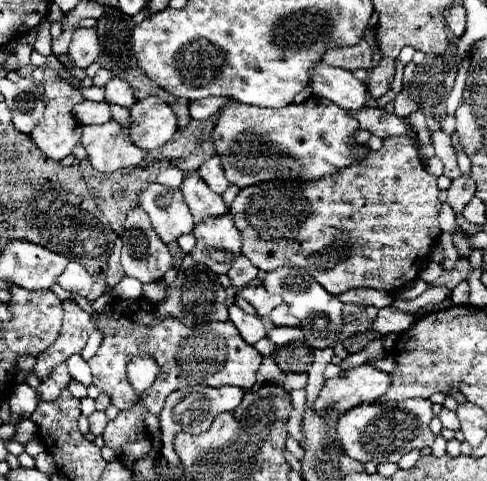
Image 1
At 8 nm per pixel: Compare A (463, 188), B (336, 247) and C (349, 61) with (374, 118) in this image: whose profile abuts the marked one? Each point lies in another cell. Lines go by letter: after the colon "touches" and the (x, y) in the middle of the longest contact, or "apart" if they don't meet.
A: apart
B: touches (397, 135)
C: apart

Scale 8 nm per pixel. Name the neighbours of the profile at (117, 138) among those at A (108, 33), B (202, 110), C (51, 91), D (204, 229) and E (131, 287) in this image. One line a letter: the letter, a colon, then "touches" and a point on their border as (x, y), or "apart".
A: apart
B: apart
C: touches (81, 134)
D: apart
E: apart

